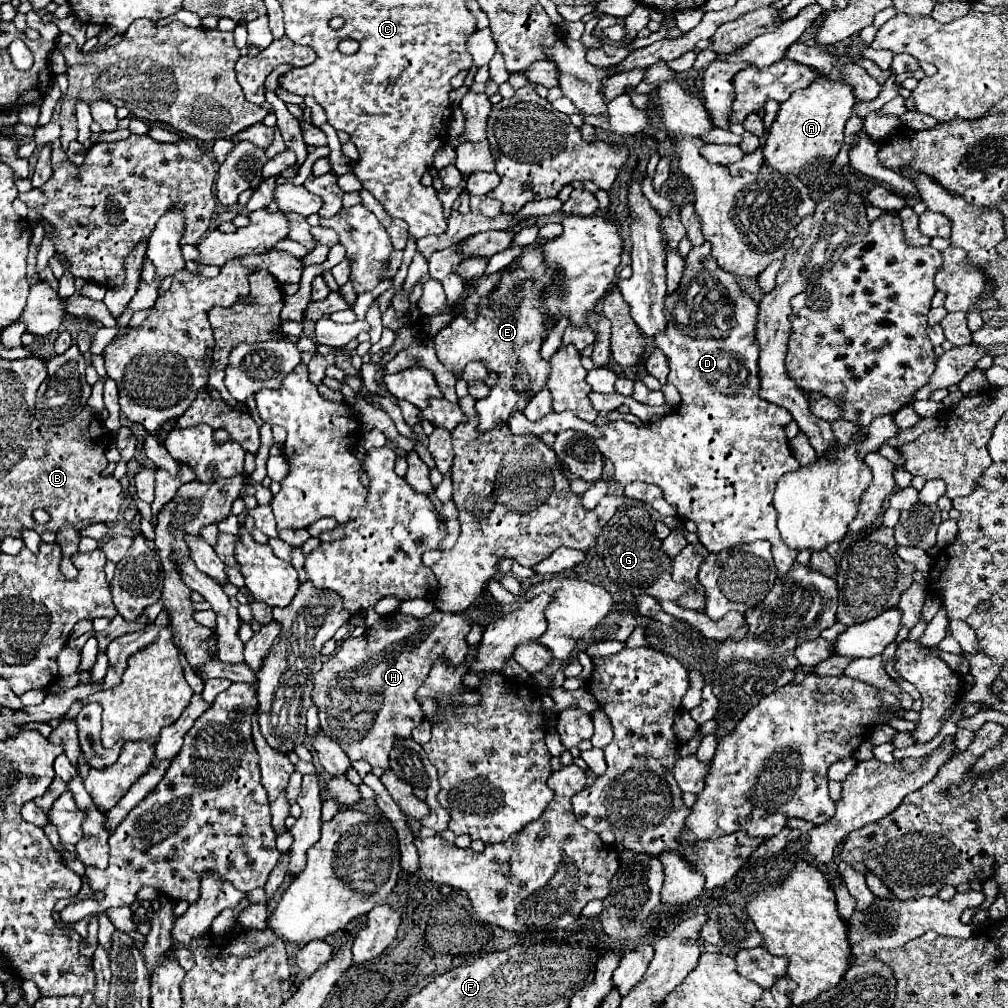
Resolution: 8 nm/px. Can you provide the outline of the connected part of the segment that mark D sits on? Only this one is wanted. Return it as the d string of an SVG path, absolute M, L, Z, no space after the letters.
M705 241L701 247L693 247L693 249L689 251L689 255L687 255L687 259L685 259L685 275L683 275L679 287L675 289L675 295L669 295L669 297L665 299L665 311L667 311L667 327L655 335L655 345L657 345L657 347L667 355L667 359L669 359L669 369L671 369L671 373L669 373L669 381L667 381L667 383L671 383L671 385L677 387L677 391L679 391L679 395L681 395L681 405L677 405L675 410L672 410L665 417L657 420L656 425L655 422L650 422L643 423L637 427L637 425L627 423L627 421L613 421L613 423L609 423L609 425L605 425L605 427L595 427L593 423L581 421L573 411L551 413L551 415L547 415L547 419L541 419L539 423L531 423L523 413L515 413L515 415L511 415L511 419L509 419L507 425L509 425L509 429L513 431L513 435L537 435L537 437L541 437L543 433L553 433L553 435L557 435L557 433L567 431L567 429L587 433L589 437L595 439L595 443L597 443L599 451L603 453L603 457L607 457L607 459L615 465L615 479L617 479L621 485L629 485L629 483L635 483L635 481L645 481L645 483L653 483L653 485L661 487L665 499L667 499L669 503L677 505L679 517L697 523L699 541L701 541L711 553L729 551L729 549L733 549L733 547L739 547L739 545L745 545L745 543L753 543L753 541L757 541L757 539L767 539L767 541L771 541L771 545L773 545L775 567L777 567L777 571L779 571L781 575L785 575L785 573L793 567L797 553L791 551L791 549L779 539L779 531L777 531L777 509L775 509L775 505L773 505L773 493L775 493L777 481L779 481L785 473L801 469L801 465L799 465L799 461L791 455L788 438L785 437L785 433L783 433L783 429L781 429L787 421L791 421L791 413L789 413L787 409L783 409L783 407L779 407L779 405L775 405L775 403L767 403L765 399L759 399L759 395L755 395L755 391L757 391L757 387L759 387L759 375L757 375L757 371L759 371L759 369L757 369L759 345L757 345L757 339L755 339L757 307L753 307L751 295L739 285L737 277L735 277L733 273L727 273L725 269L721 269L721 267L717 265L715 257L711 255L711 245Z

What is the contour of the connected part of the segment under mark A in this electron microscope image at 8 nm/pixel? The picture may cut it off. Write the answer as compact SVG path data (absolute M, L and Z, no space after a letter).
M819 77L803 91L795 91L777 113L777 119L771 125L769 137L763 145L765 165L777 173L785 175L803 175L811 167L827 167L835 161L843 145L843 127L855 105L855 95L847 83Z

